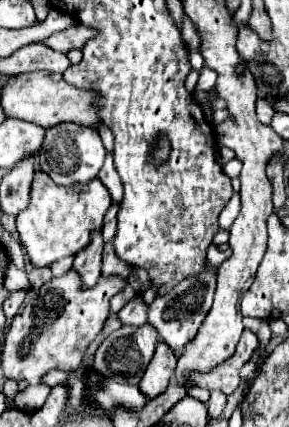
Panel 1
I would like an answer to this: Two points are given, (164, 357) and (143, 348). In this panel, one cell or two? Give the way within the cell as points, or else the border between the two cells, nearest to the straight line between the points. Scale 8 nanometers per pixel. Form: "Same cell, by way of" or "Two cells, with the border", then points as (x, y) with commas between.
Two cells, with the border (139, 385), (140, 379), (144, 376), (154, 356), (159, 340)

